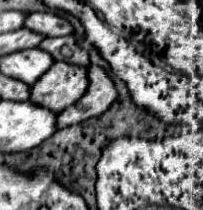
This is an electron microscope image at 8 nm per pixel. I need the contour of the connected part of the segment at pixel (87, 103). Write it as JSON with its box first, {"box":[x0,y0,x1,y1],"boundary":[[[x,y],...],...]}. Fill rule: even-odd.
{"box":[57,65,117,129],"boundary":[[[89,65],[87,75],[89,75],[87,93],[79,99],[79,103],[73,103],[71,107],[67,107],[65,111],[59,113],[59,117],[57,117],[59,129],[105,113],[111,107],[111,103],[117,99],[117,87],[103,67]]]}

